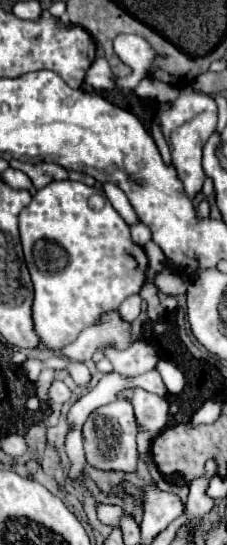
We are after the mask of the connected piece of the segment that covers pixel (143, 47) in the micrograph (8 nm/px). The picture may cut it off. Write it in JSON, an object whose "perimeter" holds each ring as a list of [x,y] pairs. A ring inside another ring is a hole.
{"perimeter":[[[117,35],[113,41],[113,48],[121,61],[132,69],[129,77],[117,79],[117,85],[135,89],[151,71],[155,59],[153,47],[139,35]]]}

